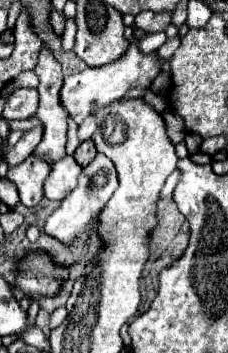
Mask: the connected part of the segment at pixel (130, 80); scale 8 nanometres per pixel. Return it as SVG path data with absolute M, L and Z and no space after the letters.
M129 45L129 49L125 51L125 57L121 57L121 61L113 61L113 65L101 65L101 67L87 67L85 71L65 77L63 89L61 89L61 101L67 109L67 113L75 119L75 123L81 123L91 107L97 105L107 105L111 101L117 101L121 97L125 97L131 89L143 89L149 91L155 77L161 73L163 67L163 59L157 55L157 51L153 53L143 53L137 45Z

